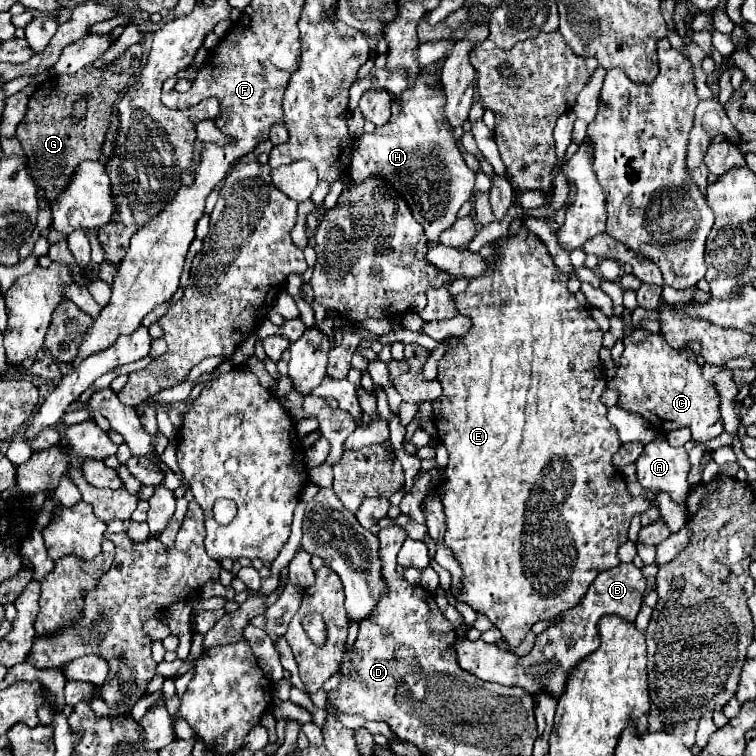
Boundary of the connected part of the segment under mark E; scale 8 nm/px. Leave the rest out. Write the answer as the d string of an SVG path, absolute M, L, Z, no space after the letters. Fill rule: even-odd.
M525 225L517 229L517 233L507 233L493 241L497 245L495 251L495 269L489 271L489 275L481 275L471 279L469 287L455 295L455 309L459 315L465 315L471 319L473 327L469 333L461 337L461 341L453 349L453 363L449 363L449 353L443 355L439 361L439 383L443 387L441 397L433 401L433 421L437 427L439 441L449 451L449 465L445 471L443 483L437 487L437 495L441 497L443 511L445 511L445 547L449 547L459 559L459 565L463 569L461 579L461 595L457 597L459 603L467 603L477 613L485 615L493 627L497 627L503 635L503 641L507 641L513 649L519 647L519 643L525 639L525 635L531 631L531 627L537 621L553 619L559 613L575 607L579 599L587 593L589 585L595 581L599 571L605 571L609 567L619 565L617 549L627 541L627 529L631 523L631 517L637 511L643 511L643 499L631 497L627 491L625 481L617 475L617 471L611 465L613 453L621 447L621 441L617 437L617 429L607 421L607 407L601 403L601 393L607 385L603 367L599 361L599 349L603 333L599 331L593 317L589 317L585 305L581 305L573 293L567 289L569 275L563 273L551 259L545 243L529 231Z

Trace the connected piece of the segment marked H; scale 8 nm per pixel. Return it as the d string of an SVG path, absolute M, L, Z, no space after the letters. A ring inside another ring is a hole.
M387 67L371 69L351 86L349 110L358 107L363 93L373 89L386 90L393 95L392 116L387 124L377 127L373 135L362 135L356 139L351 175L357 183L375 175L387 179L411 207L411 213L415 221L421 223L425 237L435 243L439 235L455 223L457 211L471 199L475 183L475 171L465 165L461 151L457 149L453 129L447 125L447 119L443 119L443 87L439 77L419 73L417 79L407 79L407 71L399 67L393 71Z

